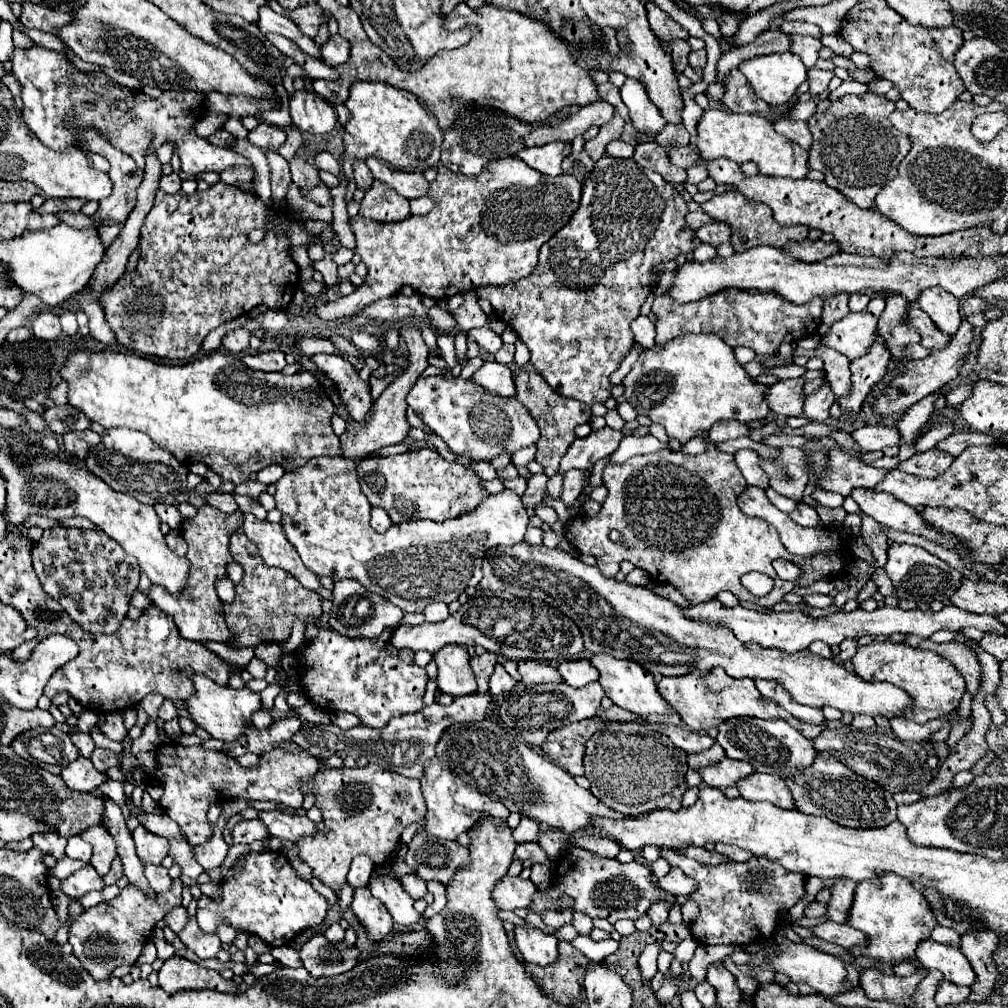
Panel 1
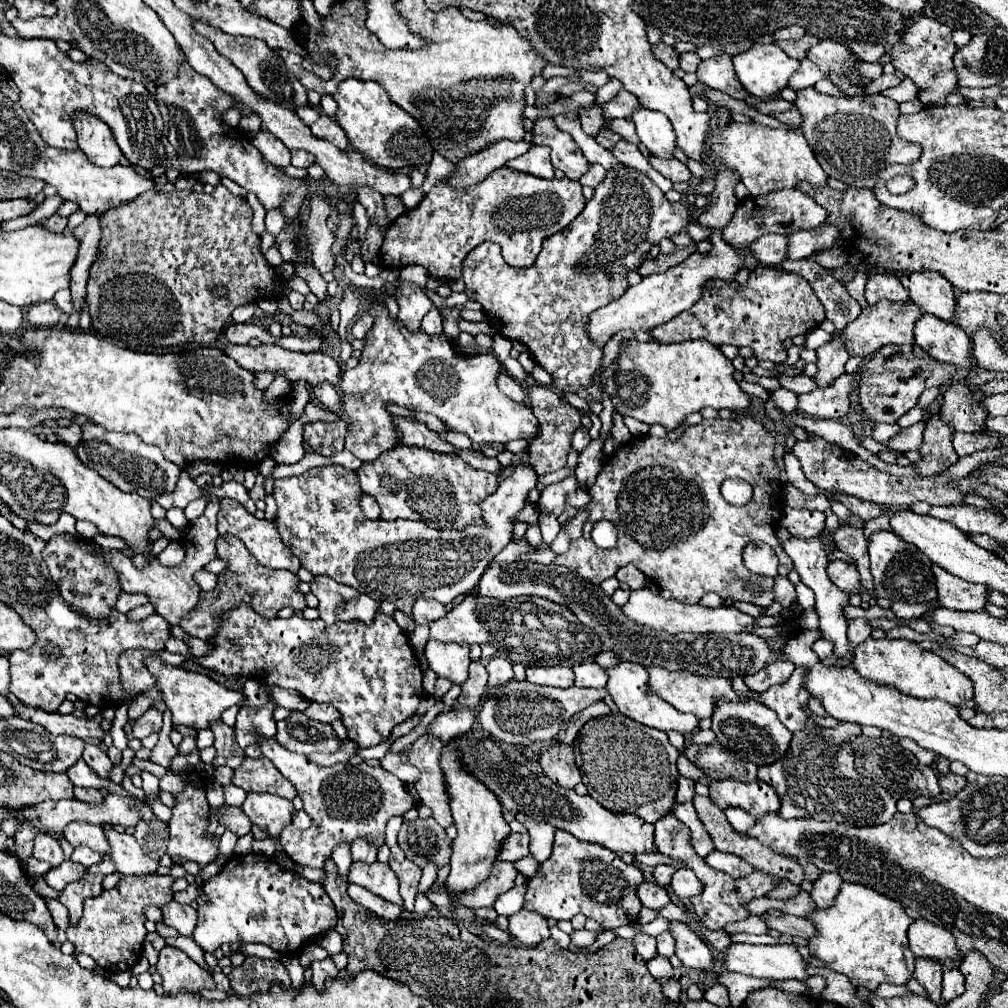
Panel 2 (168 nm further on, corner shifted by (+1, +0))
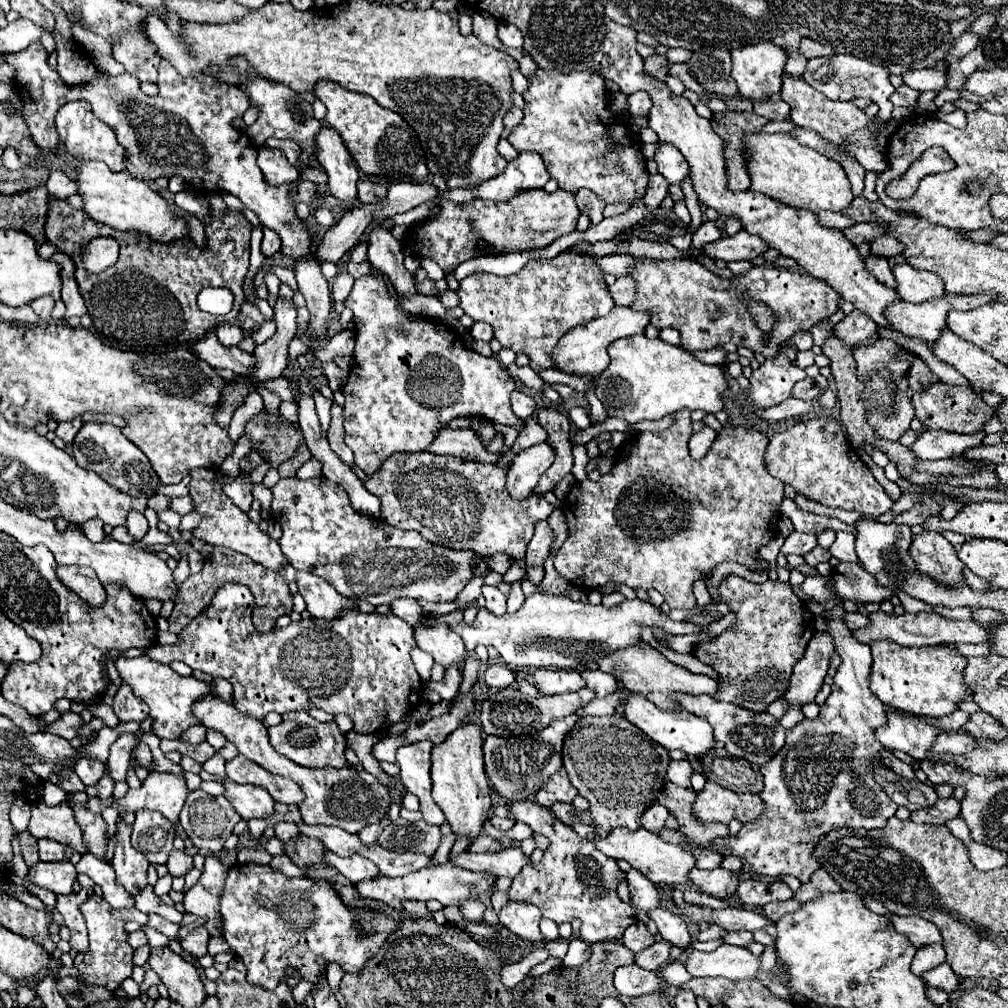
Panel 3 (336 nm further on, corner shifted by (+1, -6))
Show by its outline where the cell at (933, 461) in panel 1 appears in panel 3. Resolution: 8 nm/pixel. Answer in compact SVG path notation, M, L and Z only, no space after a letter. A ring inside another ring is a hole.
M943 382L931 384L931 388L925 388L923 392L917 392L913 396L913 406L917 412L917 418L923 422L927 430L945 430L955 434L975 434L983 428L983 424L993 416L993 408L987 406L981 400L979 392L973 392L969 388L957 388L947 386Z

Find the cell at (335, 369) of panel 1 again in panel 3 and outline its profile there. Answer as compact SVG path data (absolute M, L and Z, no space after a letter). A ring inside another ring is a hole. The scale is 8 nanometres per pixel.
M213 332L199 340L199 344L193 346L193 352L213 368L227 368L235 374L251 374L255 368L255 356L251 352L243 352L241 348L223 348Z

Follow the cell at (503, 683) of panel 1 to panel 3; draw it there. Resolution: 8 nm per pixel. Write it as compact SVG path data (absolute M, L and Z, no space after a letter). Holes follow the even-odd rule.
M503 662L501 664L491 664L485 670L485 684L501 690L501 688L507 688L511 684L511 676L515 676L515 674L507 664L503 664Z

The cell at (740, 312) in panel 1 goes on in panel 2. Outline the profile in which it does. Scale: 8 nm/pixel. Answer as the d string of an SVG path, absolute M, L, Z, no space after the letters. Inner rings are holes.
M757 266L751 274L745 286L737 282L709 282L703 290L701 298L691 306L691 310L677 314L669 322L657 326L651 334L657 342L683 342L683 340L707 340L713 346L721 344L733 344L733 346L747 346L753 350L757 360L771 360L775 364L781 364L787 360L787 350L783 348L783 340L795 338L797 334L807 334L815 330L825 320L825 308L819 302L819 298L813 294L811 284L795 274L785 272L777 266Z

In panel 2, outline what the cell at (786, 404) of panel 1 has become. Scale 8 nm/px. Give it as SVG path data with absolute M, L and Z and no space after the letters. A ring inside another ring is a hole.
M741 380L739 382L739 386L741 386L741 390L745 392L745 394L749 394L749 396L757 396L757 398L761 398L761 400L771 400L771 394L769 392L765 392L765 388L761 388L759 384L751 384L751 382L745 382L745 380Z

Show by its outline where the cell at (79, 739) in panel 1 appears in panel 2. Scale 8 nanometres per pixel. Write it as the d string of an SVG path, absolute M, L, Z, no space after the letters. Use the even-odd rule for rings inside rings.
M87 744L85 746L85 752L83 752L83 760L101 776L101 778L109 778L109 772L113 768L113 762L109 760L107 752L101 750L99 746L93 746L93 744Z

